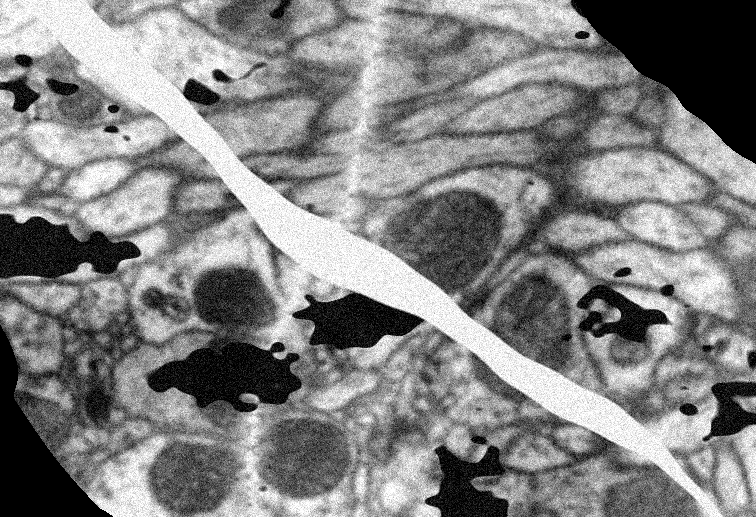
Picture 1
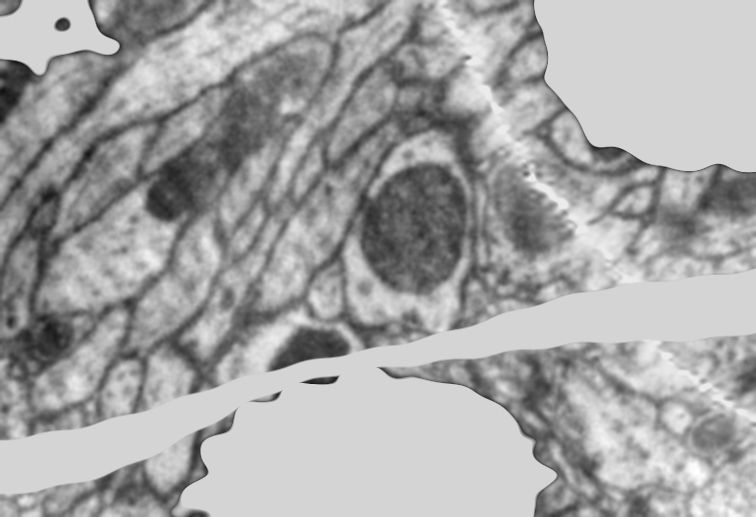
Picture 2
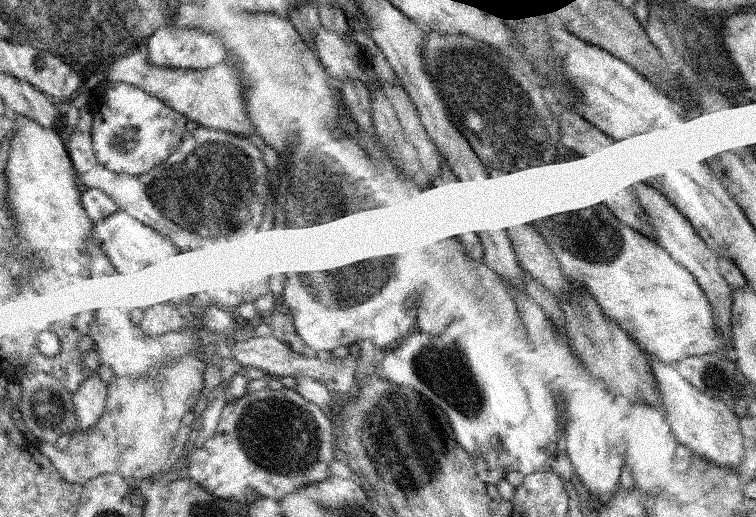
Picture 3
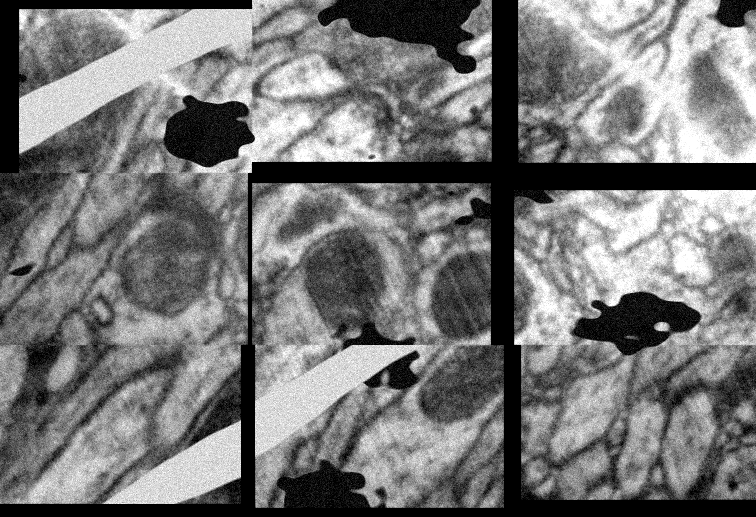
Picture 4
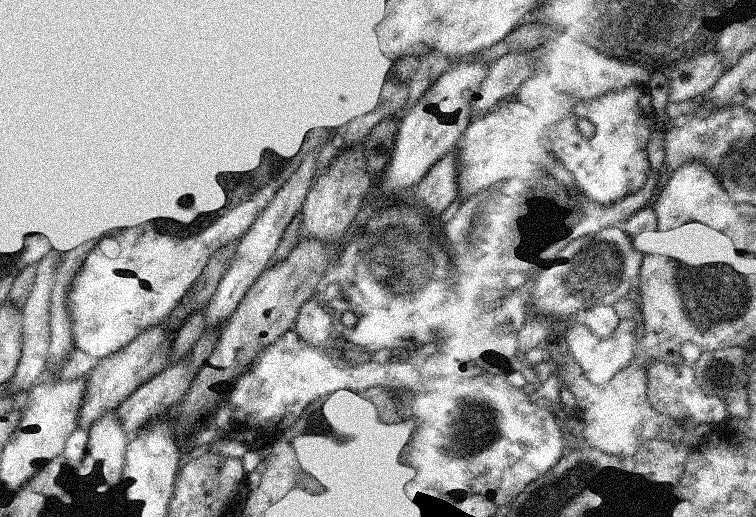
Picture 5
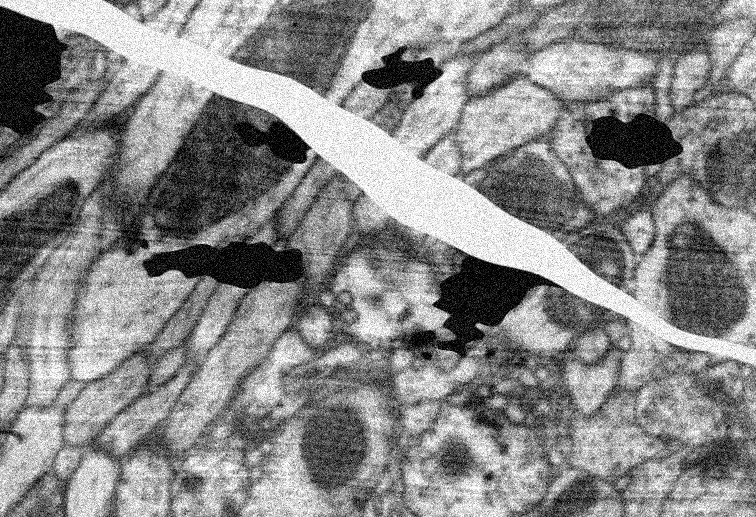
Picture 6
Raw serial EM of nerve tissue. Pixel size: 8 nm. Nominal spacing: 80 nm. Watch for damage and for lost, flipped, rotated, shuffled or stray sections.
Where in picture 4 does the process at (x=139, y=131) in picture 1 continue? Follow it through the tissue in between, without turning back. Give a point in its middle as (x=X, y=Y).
(x=592, y=403)

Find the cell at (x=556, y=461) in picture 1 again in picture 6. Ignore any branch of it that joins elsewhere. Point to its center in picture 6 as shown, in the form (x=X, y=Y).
(x=398, y=303)

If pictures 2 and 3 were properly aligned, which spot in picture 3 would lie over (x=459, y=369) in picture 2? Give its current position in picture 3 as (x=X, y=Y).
(x=303, y=358)

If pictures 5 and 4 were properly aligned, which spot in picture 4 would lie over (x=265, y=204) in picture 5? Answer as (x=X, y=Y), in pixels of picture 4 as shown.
(x=31, y=226)

